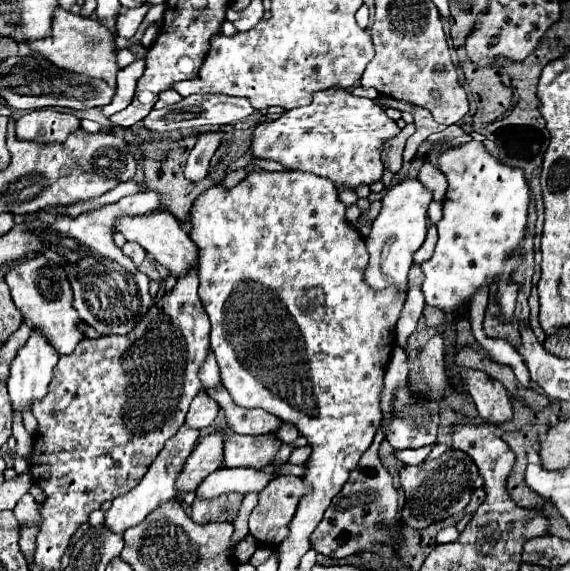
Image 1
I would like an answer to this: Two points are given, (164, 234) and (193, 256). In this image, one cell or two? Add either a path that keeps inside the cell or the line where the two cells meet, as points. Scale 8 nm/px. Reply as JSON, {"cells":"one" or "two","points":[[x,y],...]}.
{"cells":"one","points":[[177,249]]}

